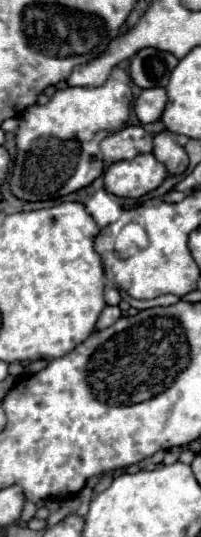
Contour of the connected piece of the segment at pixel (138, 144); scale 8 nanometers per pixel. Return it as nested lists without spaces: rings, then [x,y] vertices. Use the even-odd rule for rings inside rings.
[[[126,126],[108,138],[102,140],[100,150],[104,154],[104,164],[132,160],[138,154],[152,152],[152,134],[148,134],[142,126]]]

